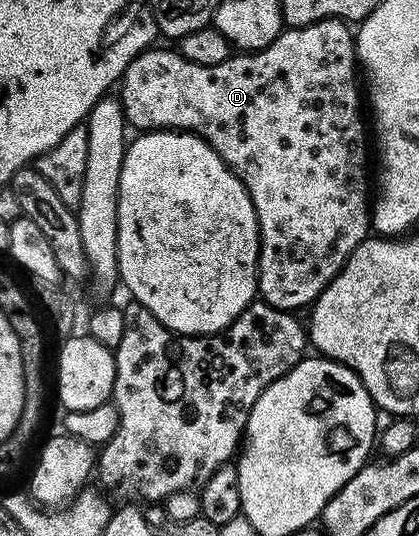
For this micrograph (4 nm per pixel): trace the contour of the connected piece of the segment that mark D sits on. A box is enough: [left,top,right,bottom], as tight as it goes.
[132,18,372,312]

